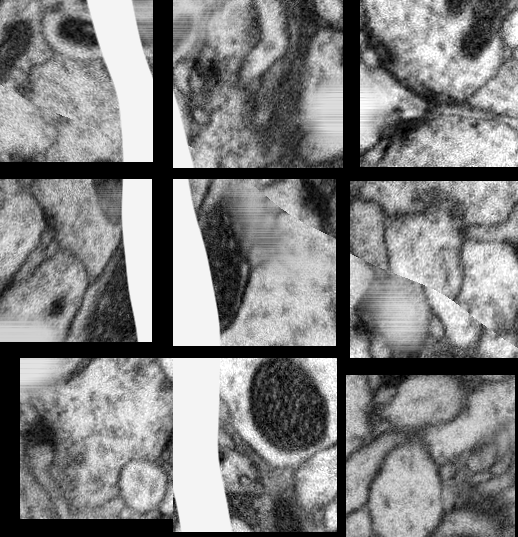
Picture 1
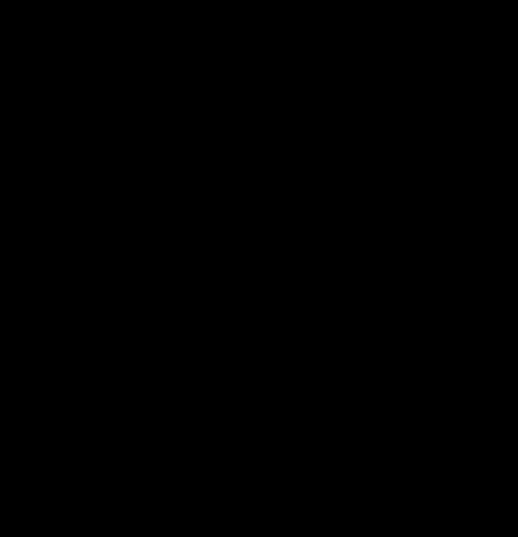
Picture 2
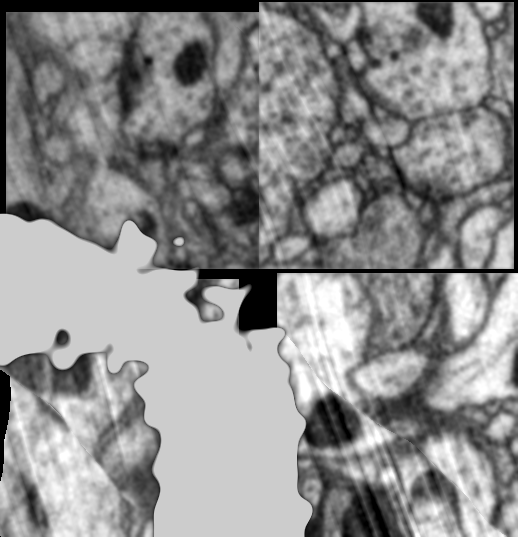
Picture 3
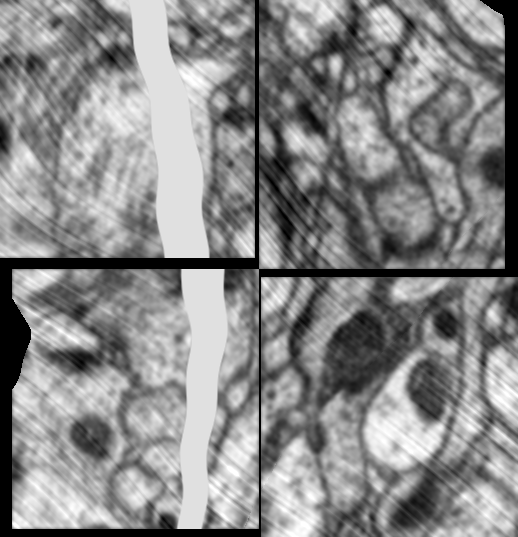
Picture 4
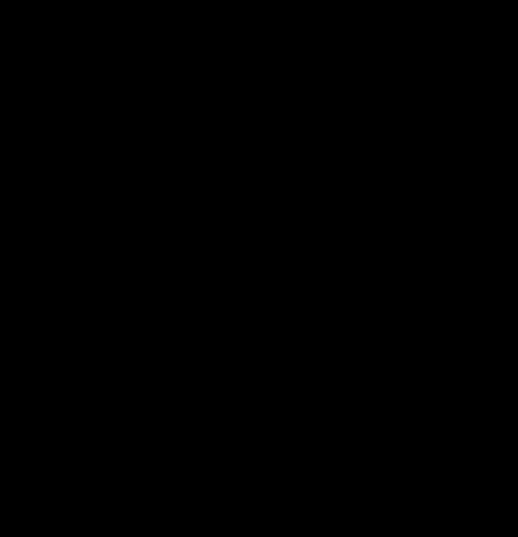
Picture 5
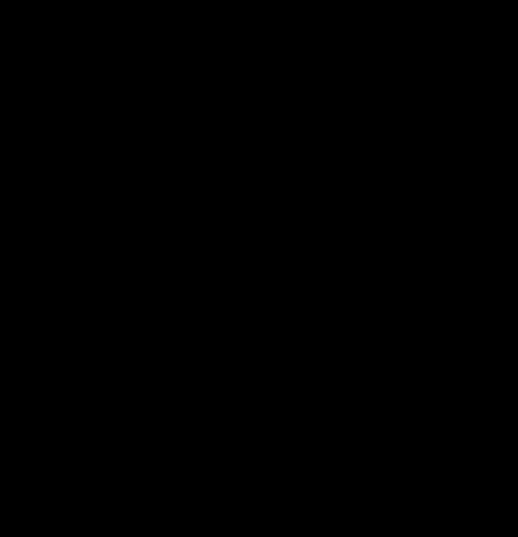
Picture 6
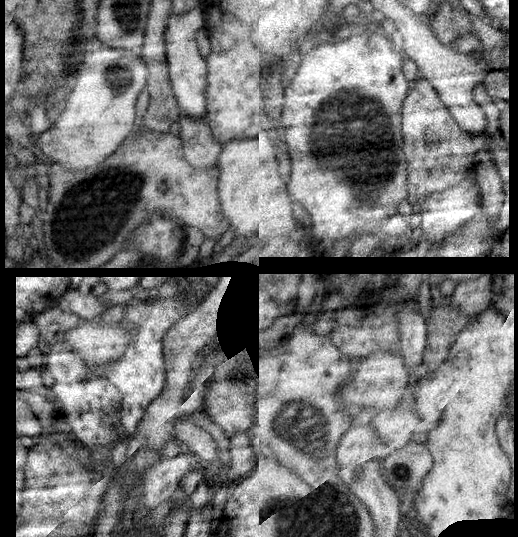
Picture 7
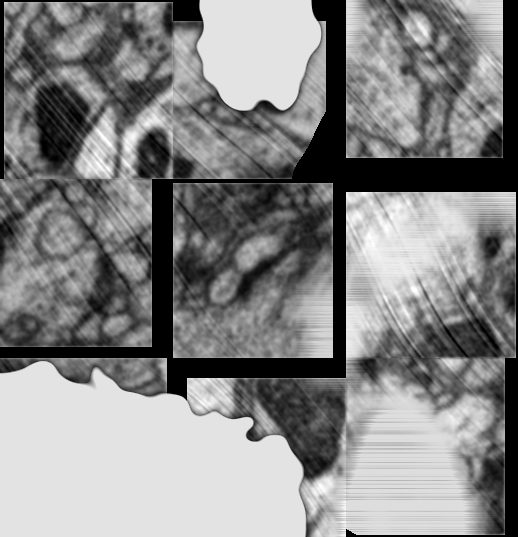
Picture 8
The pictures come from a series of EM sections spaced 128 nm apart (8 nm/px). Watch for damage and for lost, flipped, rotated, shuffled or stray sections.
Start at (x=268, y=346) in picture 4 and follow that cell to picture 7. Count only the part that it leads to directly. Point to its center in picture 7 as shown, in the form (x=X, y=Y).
(x=472, y=298)

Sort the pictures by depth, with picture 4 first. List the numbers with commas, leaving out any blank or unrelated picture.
4, 7, 8, 3, 1

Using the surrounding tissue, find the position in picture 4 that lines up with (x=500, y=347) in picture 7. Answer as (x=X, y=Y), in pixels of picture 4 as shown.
(x=287, y=403)

